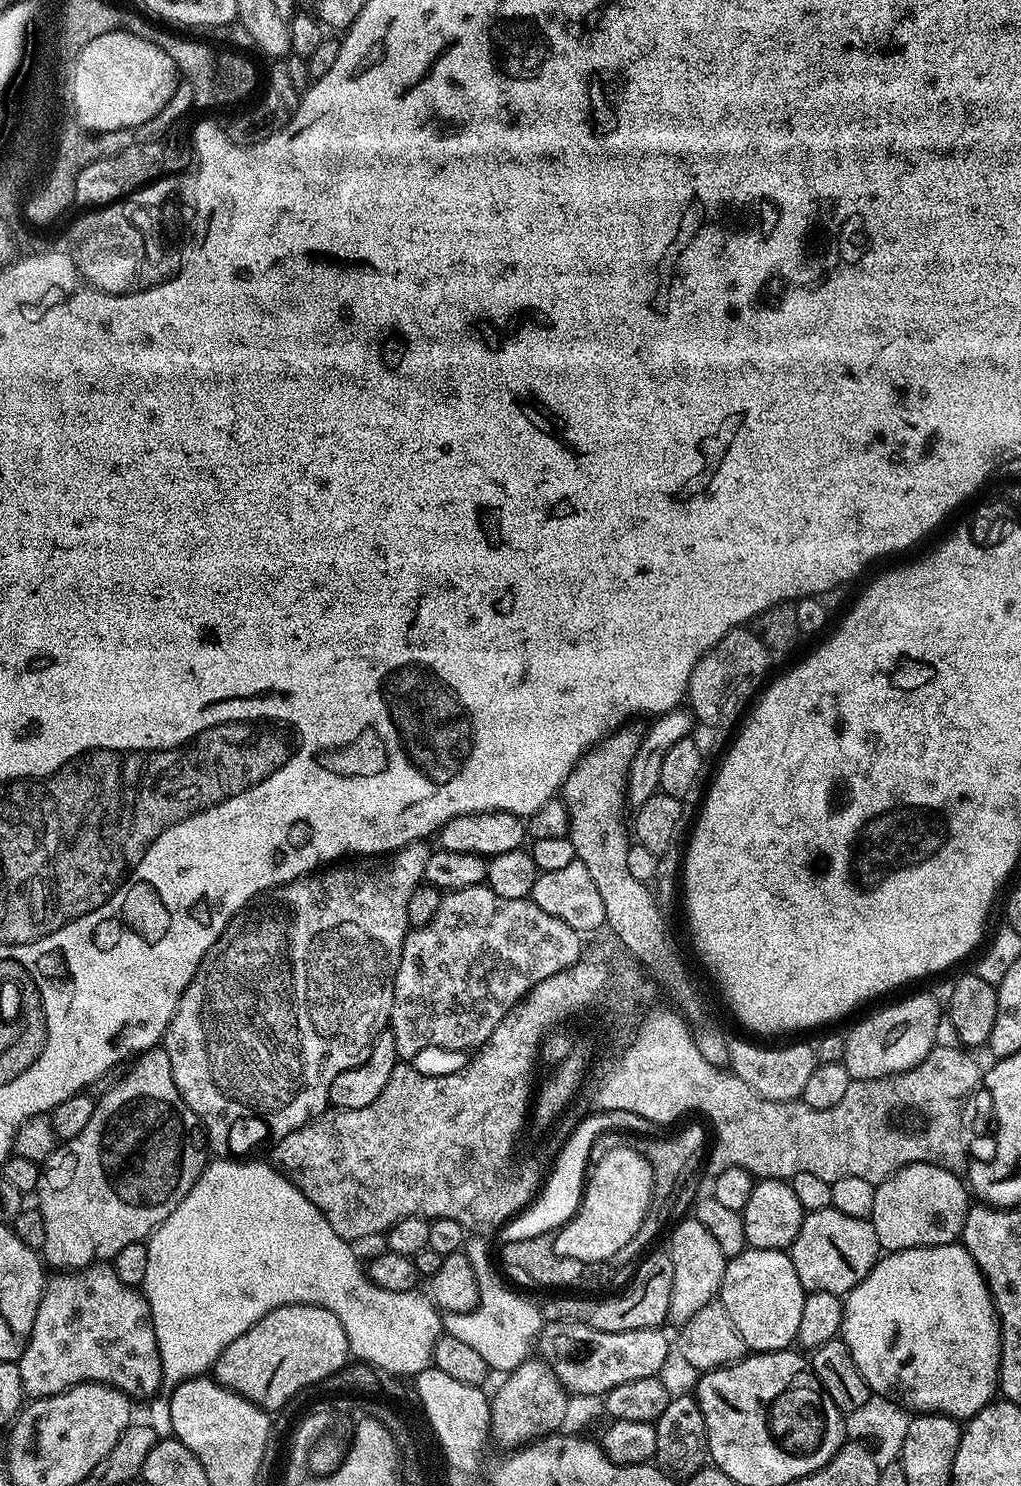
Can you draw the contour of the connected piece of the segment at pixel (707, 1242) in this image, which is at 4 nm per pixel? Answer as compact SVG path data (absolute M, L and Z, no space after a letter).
M694 1218L682 1221L673 1230L670 1255L674 1262L674 1286L670 1289L667 1323L679 1326L690 1322L702 1306L713 1303L719 1297L726 1258L706 1226Z

